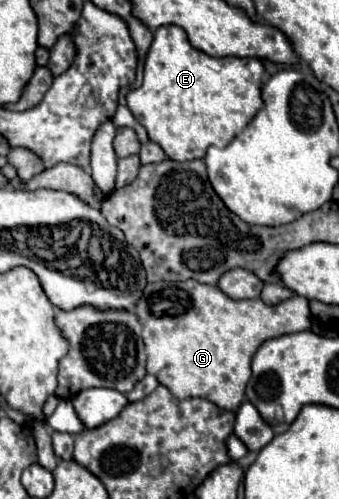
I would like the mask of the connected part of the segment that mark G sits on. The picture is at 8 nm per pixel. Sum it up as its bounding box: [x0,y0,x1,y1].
[134,279,312,413]

